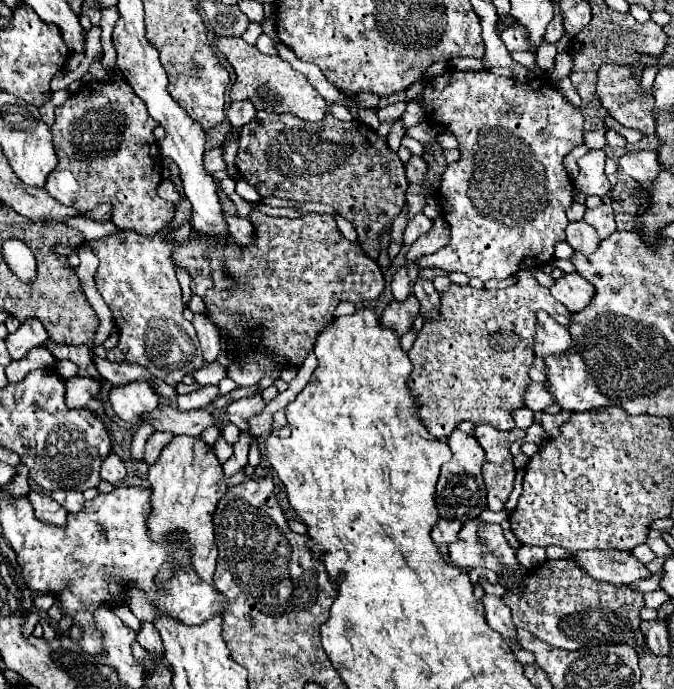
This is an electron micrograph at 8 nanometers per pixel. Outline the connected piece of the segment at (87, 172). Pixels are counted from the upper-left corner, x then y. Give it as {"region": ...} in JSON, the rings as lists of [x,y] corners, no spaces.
{"region":[[[88,82],[80,92],[72,94],[62,106],[56,108],[56,122],[50,128],[54,136],[54,148],[58,156],[58,166],[50,172],[46,190],[58,202],[72,206],[78,212],[90,212],[100,204],[110,204],[112,222],[118,228],[136,230],[144,236],[156,234],[160,228],[168,226],[174,218],[176,206],[158,196],[156,188],[162,180],[162,154],[154,138],[156,120],[148,114],[144,100],[140,100],[126,82]]]}

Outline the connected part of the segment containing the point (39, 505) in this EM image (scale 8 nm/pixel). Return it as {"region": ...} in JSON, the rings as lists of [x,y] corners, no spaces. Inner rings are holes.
{"region":[[[30,492],[28,500],[32,500],[34,514],[36,514],[38,520],[42,520],[46,524],[52,524],[52,526],[58,526],[58,528],[66,526],[66,516],[68,516],[66,508],[56,504],[50,496],[40,494],[40,492]]]}

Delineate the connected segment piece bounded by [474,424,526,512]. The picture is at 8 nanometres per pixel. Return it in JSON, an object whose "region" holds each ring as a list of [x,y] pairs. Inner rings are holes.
{"region":[[[488,424],[476,426],[474,438],[480,442],[480,446],[486,452],[484,464],[482,464],[482,474],[488,490],[488,510],[504,510],[504,504],[508,500],[508,494],[512,492],[514,486],[514,456],[510,454],[510,444],[514,440],[522,440],[526,434],[524,430],[496,430]]]}

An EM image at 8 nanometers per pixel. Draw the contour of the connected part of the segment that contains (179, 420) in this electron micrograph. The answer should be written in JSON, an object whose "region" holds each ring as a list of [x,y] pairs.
{"region":[[[158,406],[156,412],[150,412],[148,416],[144,416],[144,420],[154,422],[156,430],[168,430],[174,434],[184,434],[184,436],[198,436],[208,426],[216,424],[214,416],[204,408],[178,412],[172,406]]]}

